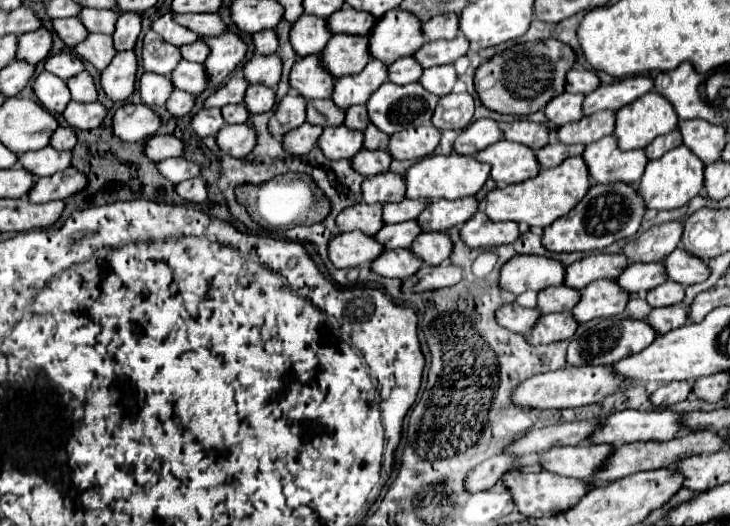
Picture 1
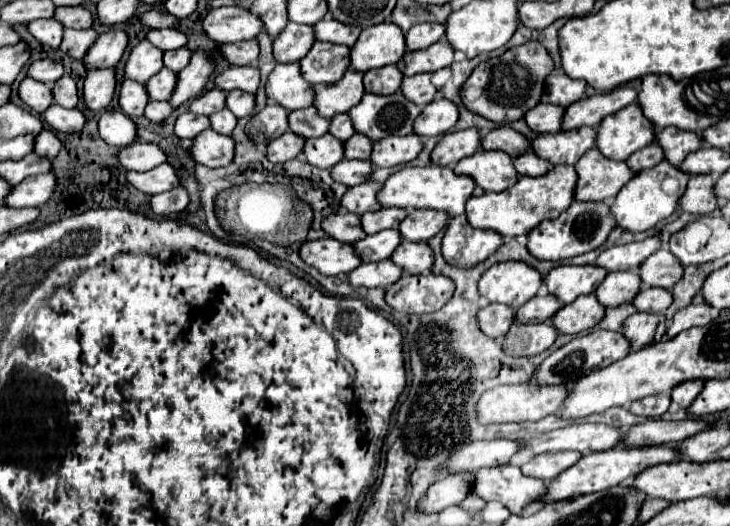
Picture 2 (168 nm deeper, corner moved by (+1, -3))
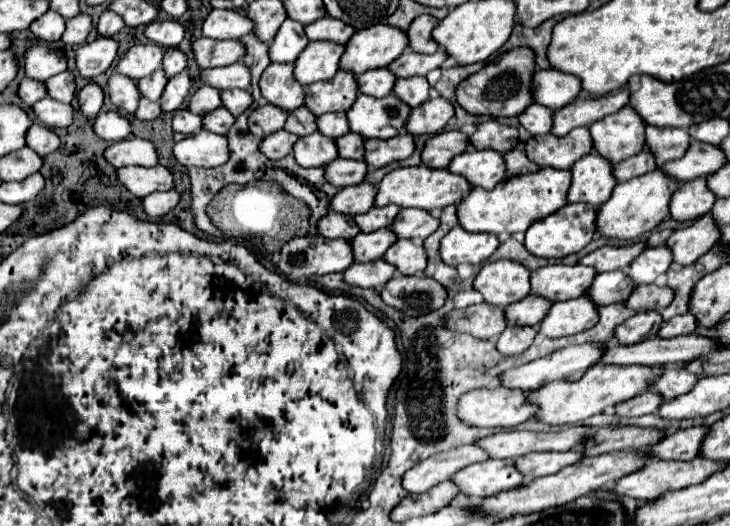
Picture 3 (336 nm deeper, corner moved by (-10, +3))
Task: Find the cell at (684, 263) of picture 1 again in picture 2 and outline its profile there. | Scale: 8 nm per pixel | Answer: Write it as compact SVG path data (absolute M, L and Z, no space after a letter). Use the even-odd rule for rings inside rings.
M661 248L649 258L645 258L639 266L639 278L645 286L659 286L671 288L683 276L683 266L677 264L677 258L667 250Z

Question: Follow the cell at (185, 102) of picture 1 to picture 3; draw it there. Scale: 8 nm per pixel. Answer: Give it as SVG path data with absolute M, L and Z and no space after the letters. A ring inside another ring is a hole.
M146 98L140 100L140 106L134 114L136 118L140 120L154 120L154 118L160 118L162 116L162 110L160 110L160 102L148 102Z

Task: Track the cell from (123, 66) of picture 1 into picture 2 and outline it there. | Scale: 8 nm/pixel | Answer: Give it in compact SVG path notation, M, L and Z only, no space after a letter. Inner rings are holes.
M111 68L87 72L83 84L83 102L91 112L99 112L113 100L115 94L115 72Z

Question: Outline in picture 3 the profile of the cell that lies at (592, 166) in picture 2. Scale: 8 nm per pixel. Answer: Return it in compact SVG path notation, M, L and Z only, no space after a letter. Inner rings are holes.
M590 152L572 166L568 202L588 202L598 208L612 196L612 188L616 188L616 184L612 162L604 162L596 152Z

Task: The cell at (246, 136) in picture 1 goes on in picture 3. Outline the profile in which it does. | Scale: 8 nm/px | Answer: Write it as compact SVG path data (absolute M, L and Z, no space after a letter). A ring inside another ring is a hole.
M200 130L198 134L194 134L182 142L176 142L174 156L186 168L222 166L230 158L228 138L222 134L212 134L210 130Z

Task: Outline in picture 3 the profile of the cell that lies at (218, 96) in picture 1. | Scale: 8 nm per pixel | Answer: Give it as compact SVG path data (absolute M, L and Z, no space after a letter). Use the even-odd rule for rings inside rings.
M202 86L194 92L194 96L190 98L190 104L188 108L194 112L194 114L208 114L216 108L220 108L222 102L220 102L220 90L212 90L212 86Z

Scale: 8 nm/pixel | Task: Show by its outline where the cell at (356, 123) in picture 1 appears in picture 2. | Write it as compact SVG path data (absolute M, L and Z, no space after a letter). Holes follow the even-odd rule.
M337 114L337 116L333 116L333 118L331 118L331 124L329 124L329 134L335 136L337 140L341 140L341 142L349 140L349 136L355 134L349 116L347 116L347 114Z

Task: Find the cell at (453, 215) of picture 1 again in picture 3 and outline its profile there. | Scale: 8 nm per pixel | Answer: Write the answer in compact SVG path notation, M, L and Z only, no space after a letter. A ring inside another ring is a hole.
M400 210L392 230L398 238L426 240L432 232L438 230L438 226L440 226L440 218L434 218L426 210Z

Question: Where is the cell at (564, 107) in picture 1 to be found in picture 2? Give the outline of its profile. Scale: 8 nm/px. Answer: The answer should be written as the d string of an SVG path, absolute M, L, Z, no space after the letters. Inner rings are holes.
M537 104L525 114L527 126L537 134L551 134L561 130L561 112L563 108L553 108L553 104Z

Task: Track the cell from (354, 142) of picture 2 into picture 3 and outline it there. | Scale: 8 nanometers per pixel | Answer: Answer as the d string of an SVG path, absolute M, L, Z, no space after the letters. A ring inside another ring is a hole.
M344 134L340 138L336 138L338 150L342 158L354 158L354 160L362 160L364 158L364 138L360 138L360 134Z

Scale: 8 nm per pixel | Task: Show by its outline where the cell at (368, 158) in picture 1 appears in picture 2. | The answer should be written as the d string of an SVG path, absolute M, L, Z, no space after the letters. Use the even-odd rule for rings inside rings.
M341 160L331 168L331 178L345 186L357 186L369 180L373 166L363 160Z

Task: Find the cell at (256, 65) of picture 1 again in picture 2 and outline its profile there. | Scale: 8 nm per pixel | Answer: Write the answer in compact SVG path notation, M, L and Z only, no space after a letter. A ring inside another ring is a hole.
M229 66L221 74L215 76L215 88L223 92L231 92L235 88L255 94L259 86L259 72L253 66Z

